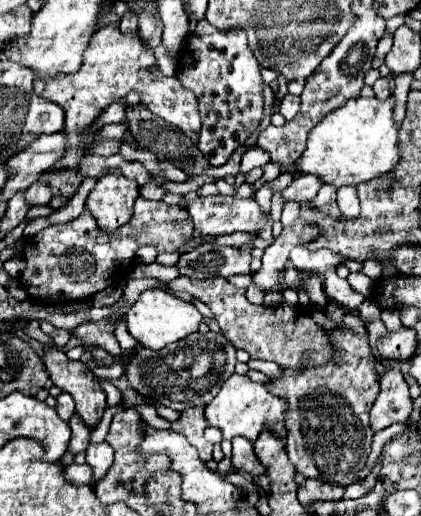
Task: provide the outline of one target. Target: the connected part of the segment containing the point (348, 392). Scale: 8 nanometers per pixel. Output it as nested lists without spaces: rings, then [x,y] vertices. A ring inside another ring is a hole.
[[[175,278],[169,282],[169,288],[173,292],[189,292],[207,304],[221,334],[237,348],[243,348],[251,358],[273,360],[285,368],[283,376],[267,386],[275,396],[289,400],[285,428],[287,454],[293,466],[305,478],[339,484],[341,488],[363,482],[357,478],[355,468],[359,458],[367,458],[371,452],[373,430],[369,424],[369,410],[379,394],[377,360],[371,354],[369,340],[353,336],[343,324],[327,320],[325,312],[313,306],[255,306],[245,298],[243,288],[231,286],[225,278]],[[303,354],[309,356],[307,370],[297,374]],[[323,364],[329,364],[329,368],[315,368]]]

